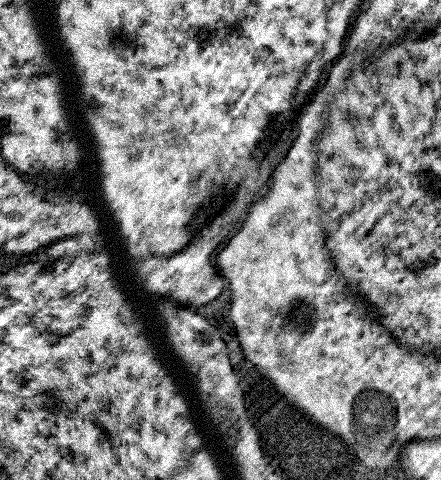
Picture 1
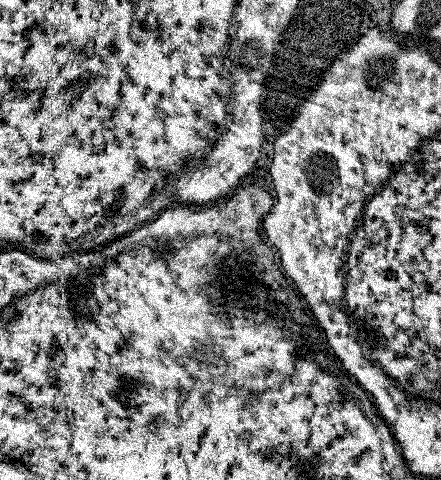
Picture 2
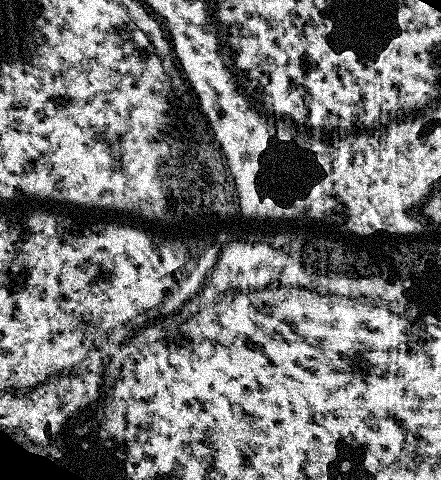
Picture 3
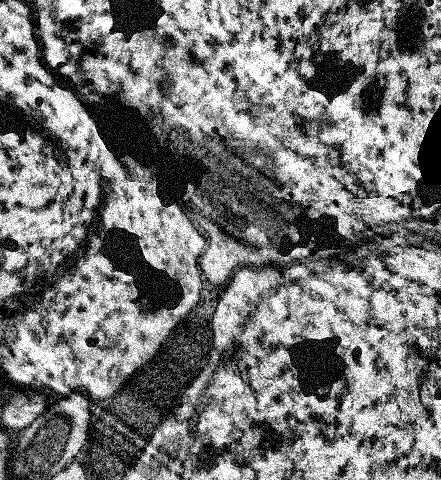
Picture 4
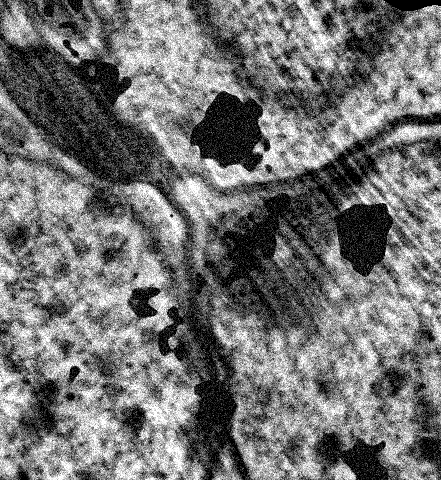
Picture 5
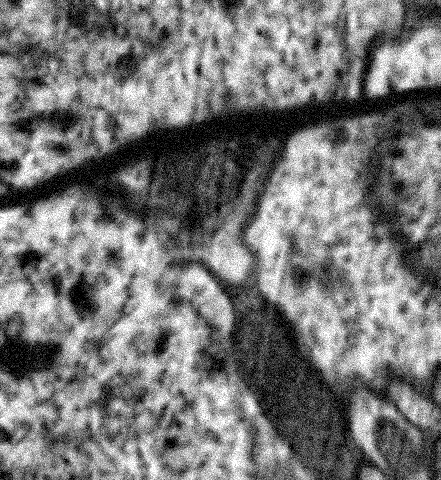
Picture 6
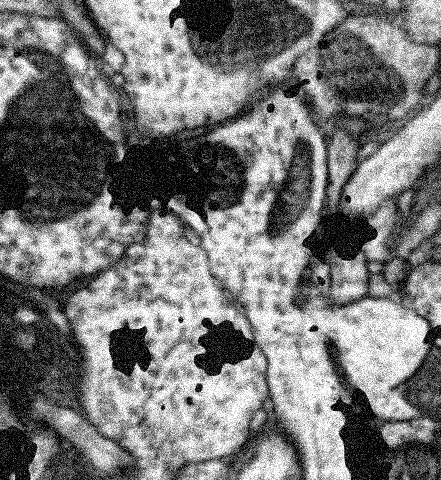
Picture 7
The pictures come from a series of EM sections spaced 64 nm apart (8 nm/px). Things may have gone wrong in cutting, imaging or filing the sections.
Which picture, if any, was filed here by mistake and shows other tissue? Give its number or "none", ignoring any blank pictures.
7

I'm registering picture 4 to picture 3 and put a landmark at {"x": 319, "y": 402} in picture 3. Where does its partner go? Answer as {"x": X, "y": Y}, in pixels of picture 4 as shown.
{"x": 328, "y": 428}

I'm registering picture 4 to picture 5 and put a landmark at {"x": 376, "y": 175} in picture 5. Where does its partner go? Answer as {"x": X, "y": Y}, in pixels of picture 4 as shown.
{"x": 112, "y": 80}

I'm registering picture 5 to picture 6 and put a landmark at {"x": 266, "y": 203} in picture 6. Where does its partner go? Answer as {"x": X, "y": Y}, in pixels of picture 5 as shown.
{"x": 257, "y": 177}

